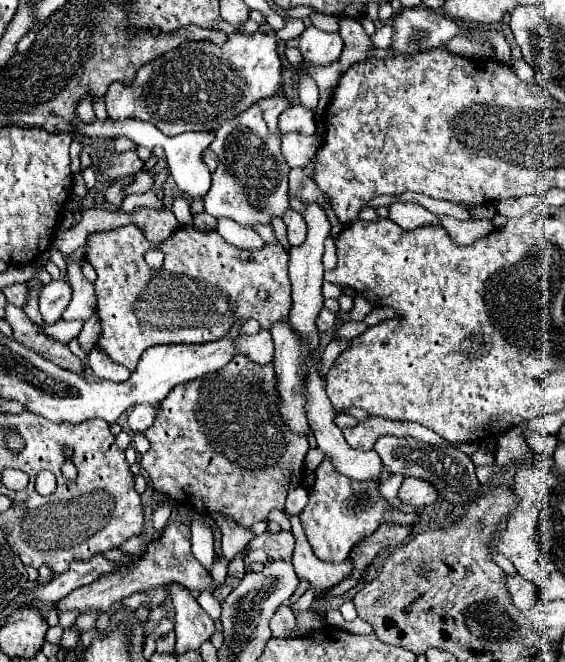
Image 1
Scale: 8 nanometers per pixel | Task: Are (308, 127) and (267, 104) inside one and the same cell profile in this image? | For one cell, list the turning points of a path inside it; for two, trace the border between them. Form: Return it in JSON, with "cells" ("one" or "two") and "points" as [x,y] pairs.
{"cells":"two","points":[[279,133],[278,118],[280,117],[280,114],[282,114],[284,110],[290,108],[291,105]]}

